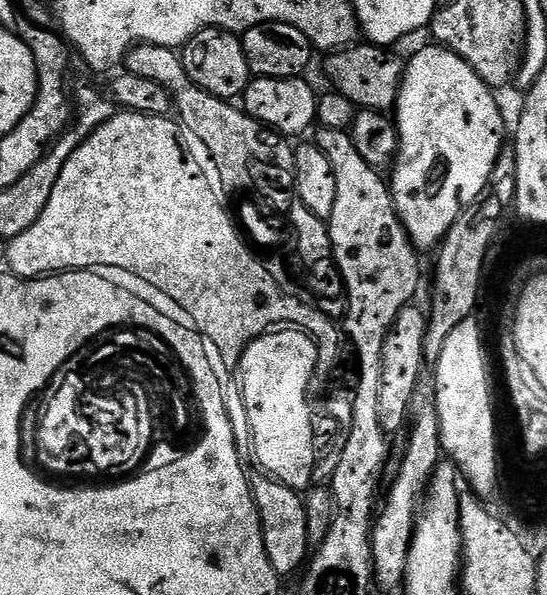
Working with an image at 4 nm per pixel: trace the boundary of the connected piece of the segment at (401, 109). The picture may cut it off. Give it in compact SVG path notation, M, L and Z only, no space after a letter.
M439 45L424 47L416 52L412 60L407 60L404 80L400 82L400 92L394 108L396 132L400 138L400 148L396 150L394 166L390 174L392 203L400 224L406 229L413 247L421 252L439 248L456 223L456 219L486 189L494 173L494 165L505 150L504 115L496 104L493 88L487 87L453 51Z

